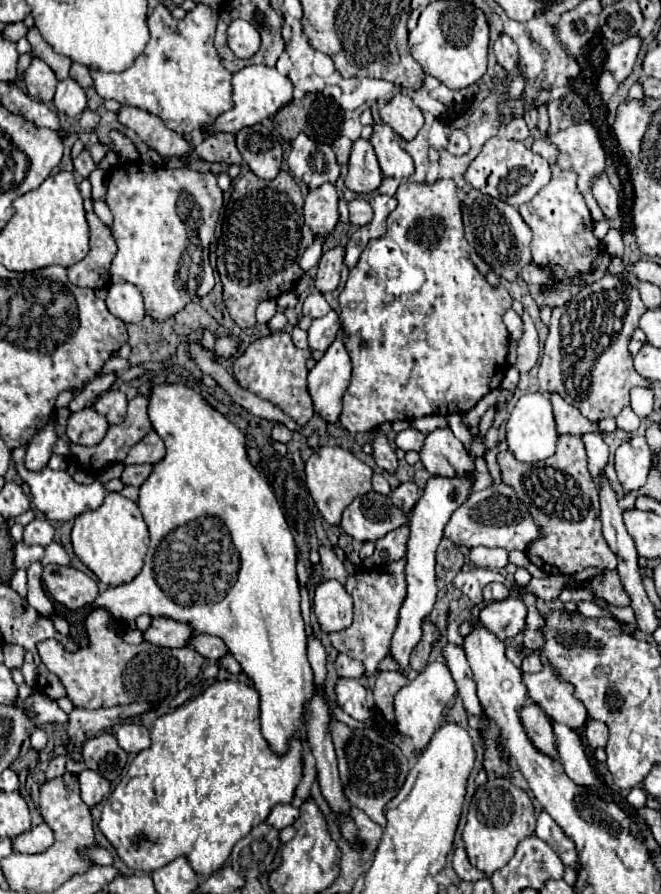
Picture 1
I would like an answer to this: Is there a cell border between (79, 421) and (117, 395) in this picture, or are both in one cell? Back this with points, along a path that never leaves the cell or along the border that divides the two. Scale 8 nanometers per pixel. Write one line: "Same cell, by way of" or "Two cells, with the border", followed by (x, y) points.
Two cells, with the border (91, 406), (95, 409), (95, 412), (101, 414), (101, 416), (103, 416), (103, 418), (105, 418), (105, 420), (107, 420), (107, 422), (110, 425)

